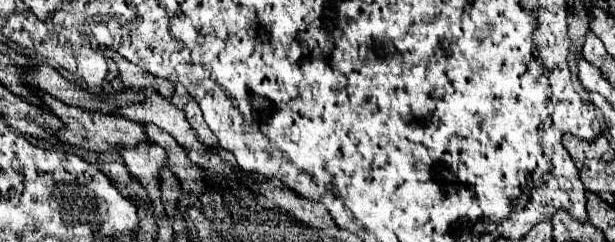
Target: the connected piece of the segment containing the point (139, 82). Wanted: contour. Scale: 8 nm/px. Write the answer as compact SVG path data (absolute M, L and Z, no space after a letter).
M107 50L107 54L115 60L115 64L117 64L117 68L119 68L119 74L121 74L121 78L123 78L123 82L125 82L125 88L151 88L153 86L153 76L149 74L149 72L143 72L141 68L137 68L137 66L133 66L133 64L129 64L123 56L119 56L119 54L115 54L115 52L111 52L111 50Z

